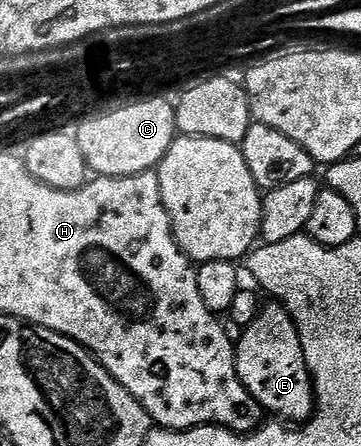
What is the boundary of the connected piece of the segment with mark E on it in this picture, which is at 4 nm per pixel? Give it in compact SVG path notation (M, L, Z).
M277 300L271 303L271 306L263 305L241 331L242 339L237 339L234 351L236 368L240 380L263 411L271 410L275 419L290 424L305 424L313 418L316 409L314 378L306 363L297 321L283 303Z

